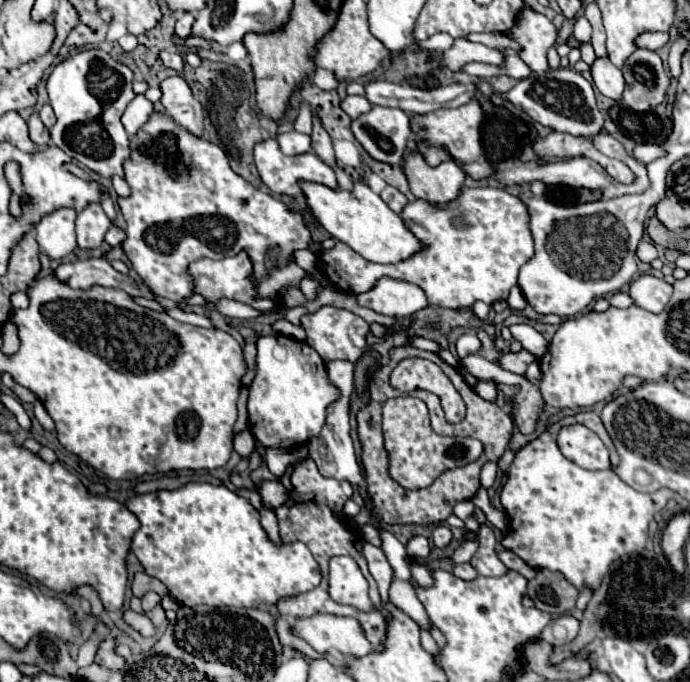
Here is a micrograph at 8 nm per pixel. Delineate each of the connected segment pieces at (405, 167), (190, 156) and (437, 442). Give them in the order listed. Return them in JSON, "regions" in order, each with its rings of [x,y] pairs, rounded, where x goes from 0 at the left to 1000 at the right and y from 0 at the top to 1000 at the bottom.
{"regions":[[[[588,223],[583,232],[583,252],[591,261],[594,279],[603,290],[617,290],[626,299],[652,296],[672,270],[672,252],[655,235],[623,243],[614,226]]],[[[220,164],[203,194],[191,199],[188,229],[180,238],[180,252],[180,264],[188,273],[188,287],[171,290],[171,302],[183,320],[186,349],[174,358],[174,364],[191,384],[191,393],[206,408],[206,413],[232,437],[243,437],[258,446],[278,431],[278,408],[272,408],[270,390],[281,381],[319,381],[357,367],[368,384],[368,411],[374,416],[386,405],[383,372],[388,361],[403,358],[409,364],[406,384],[423,378],[429,364],[446,364],[449,340],[432,311],[417,308],[412,296],[368,276],[362,267],[339,255],[319,214],[281,199],[255,182],[241,164]]],[[[597,581],[568,584],[557,592],[557,657],[562,663],[562,692],[571,707],[588,718],[623,713],[643,689],[687,677],[699,666],[699,648],[687,642],[649,642],[635,639],[620,619],[620,598],[612,587]]]]}

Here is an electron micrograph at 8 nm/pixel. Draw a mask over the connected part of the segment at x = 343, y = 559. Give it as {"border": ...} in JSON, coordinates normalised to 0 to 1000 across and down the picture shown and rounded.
{"border":[[[484,815],[478,821],[478,877],[525,897],[542,894],[542,886],[533,877],[533,853],[519,827],[504,815]]]}

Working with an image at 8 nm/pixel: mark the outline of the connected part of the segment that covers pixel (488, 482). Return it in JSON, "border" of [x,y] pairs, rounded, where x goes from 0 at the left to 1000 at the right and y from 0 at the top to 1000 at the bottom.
{"border":[[[707,676],[704,677],[696,692],[696,707],[697,713],[707,717],[713,714],[717,707],[719,698],[722,692],[720,679]]]}

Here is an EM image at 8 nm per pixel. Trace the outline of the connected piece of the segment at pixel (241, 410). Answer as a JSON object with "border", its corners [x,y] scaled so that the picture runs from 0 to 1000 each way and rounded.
{"border":[[[352,566],[351,569],[354,570],[349,570],[346,579],[348,582],[345,584],[343,589],[345,610],[338,628],[339,636],[343,636],[358,629],[361,625],[359,603],[358,603],[358,588],[361,575],[358,567]]]}

